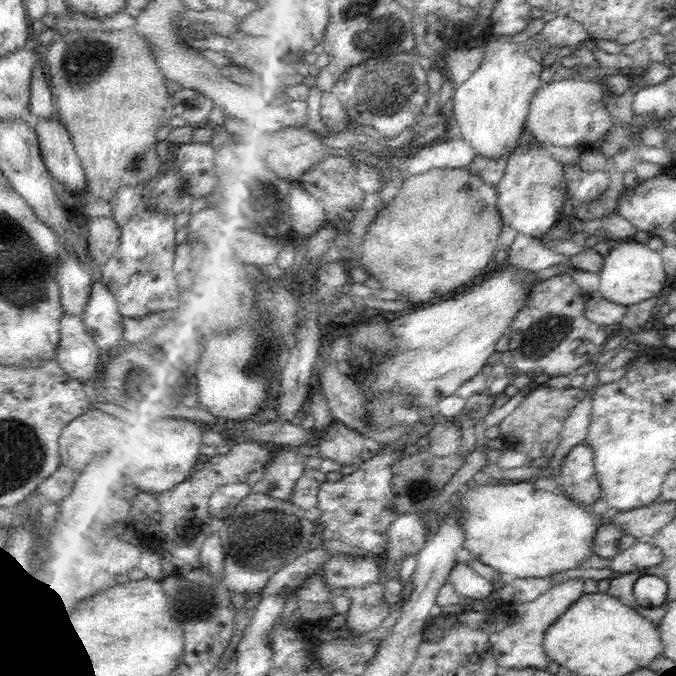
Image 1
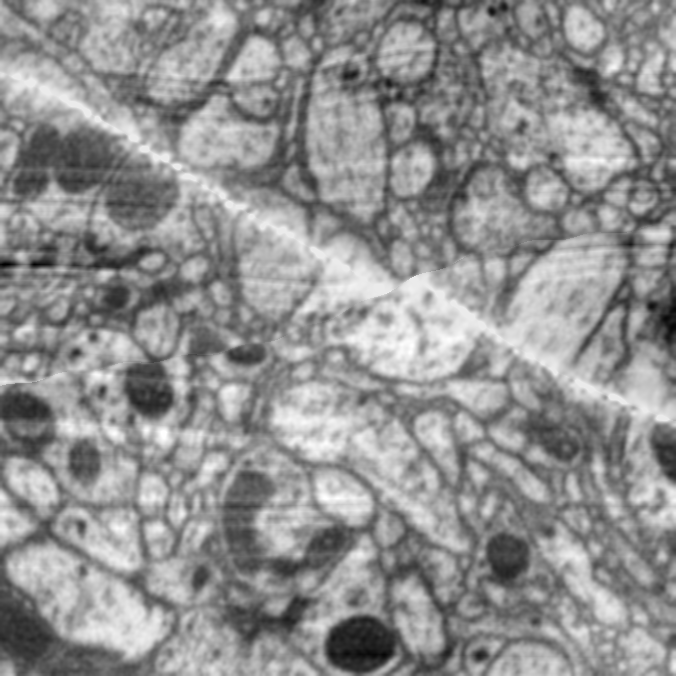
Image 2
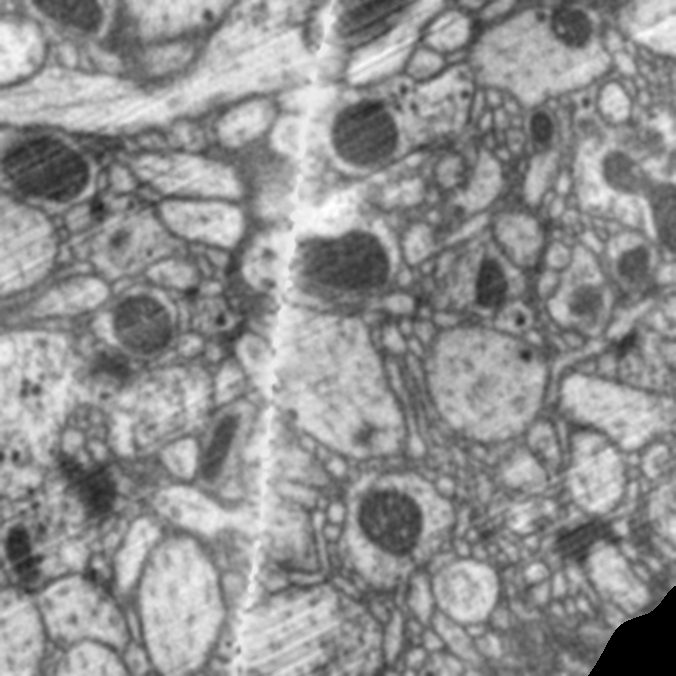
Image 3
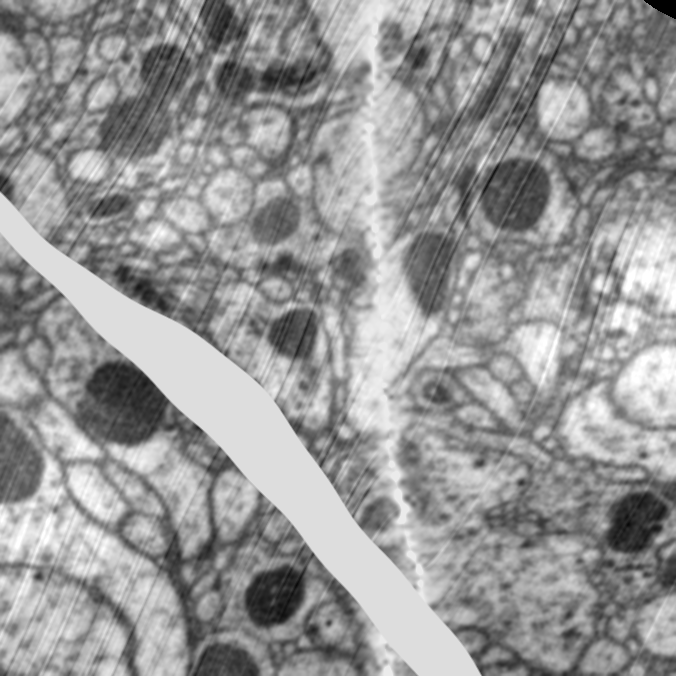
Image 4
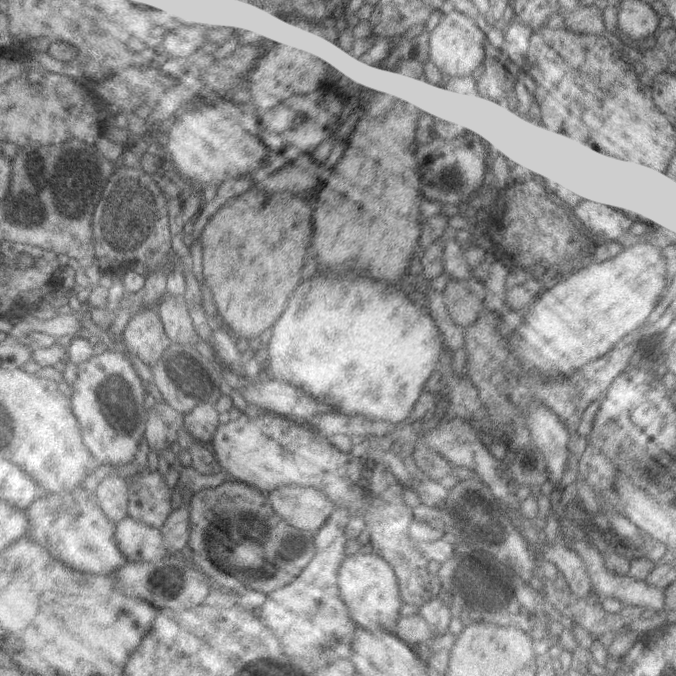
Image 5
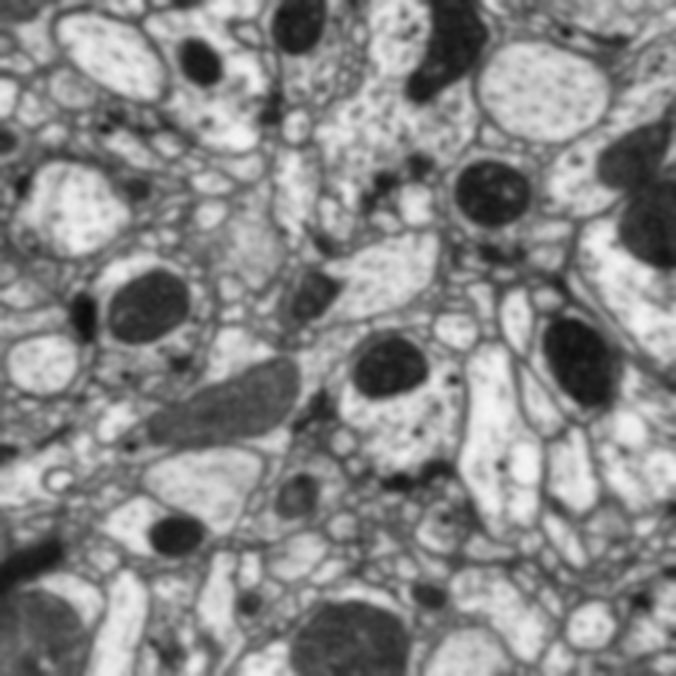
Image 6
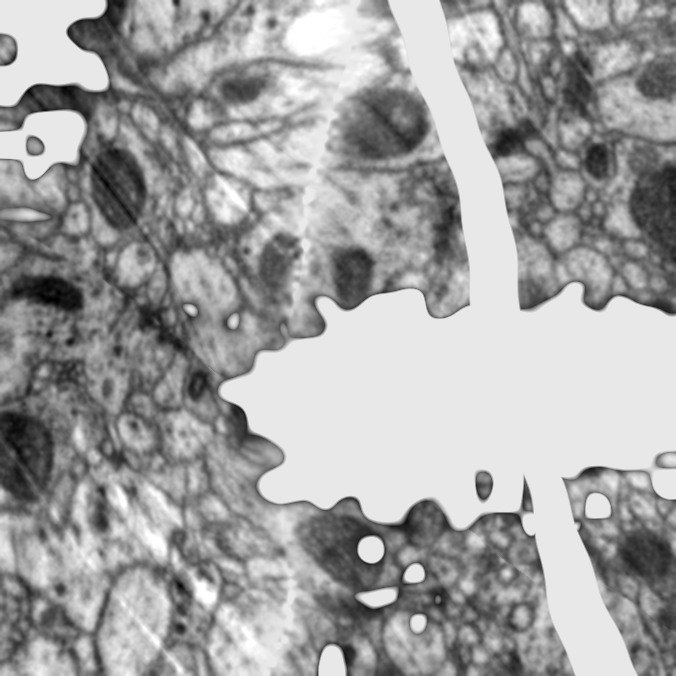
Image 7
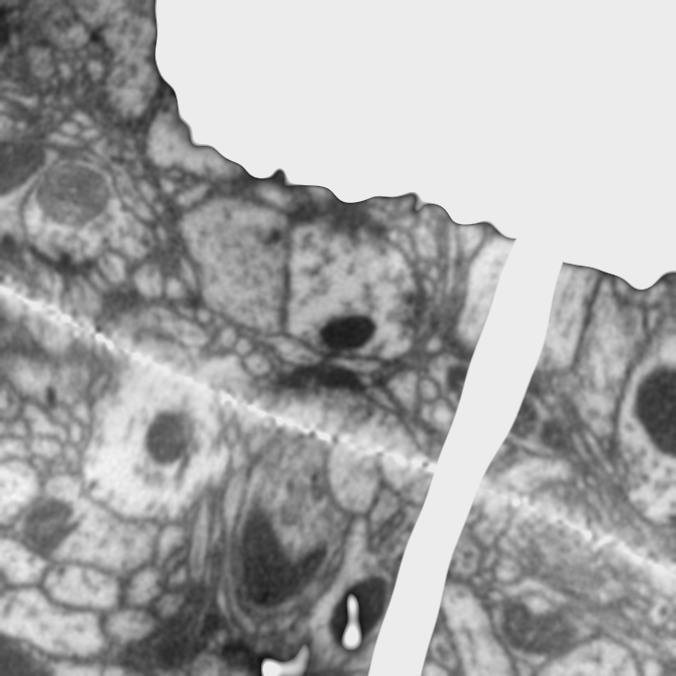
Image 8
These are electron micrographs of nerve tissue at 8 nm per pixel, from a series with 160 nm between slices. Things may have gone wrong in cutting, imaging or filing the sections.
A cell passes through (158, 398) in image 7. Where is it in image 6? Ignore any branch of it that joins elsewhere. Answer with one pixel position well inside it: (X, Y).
(339, 223)

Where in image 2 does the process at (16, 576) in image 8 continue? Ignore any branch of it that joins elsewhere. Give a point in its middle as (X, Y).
(39, 488)

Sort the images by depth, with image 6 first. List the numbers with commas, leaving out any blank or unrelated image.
6, 7, 4, 3, 1, 5, 2, 8

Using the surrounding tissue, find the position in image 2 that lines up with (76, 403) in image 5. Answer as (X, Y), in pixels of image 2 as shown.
(102, 389)

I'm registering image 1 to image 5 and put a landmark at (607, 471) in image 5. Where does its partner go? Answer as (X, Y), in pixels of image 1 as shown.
(385, 652)

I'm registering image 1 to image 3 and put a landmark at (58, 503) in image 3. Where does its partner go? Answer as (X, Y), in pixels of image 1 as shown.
(435, 642)

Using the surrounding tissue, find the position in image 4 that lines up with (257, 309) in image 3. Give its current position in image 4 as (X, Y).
(348, 425)

